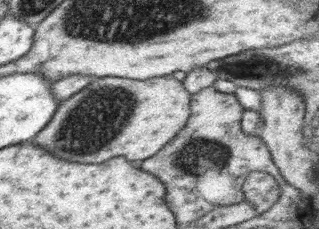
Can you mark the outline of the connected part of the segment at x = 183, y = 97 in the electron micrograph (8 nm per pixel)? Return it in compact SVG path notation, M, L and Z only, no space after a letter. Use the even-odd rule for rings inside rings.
M171 75L149 80L131 80L123 77L95 79L81 92L62 101L49 124L30 142L43 149L49 149L55 157L75 163L103 163L111 157L119 156L125 157L127 161L137 159L142 162L143 159L155 155L165 143L169 143L169 139L177 137L181 129L189 123L192 95L193 93L185 90L183 81L177 81ZM131 93L135 105L131 101Z

